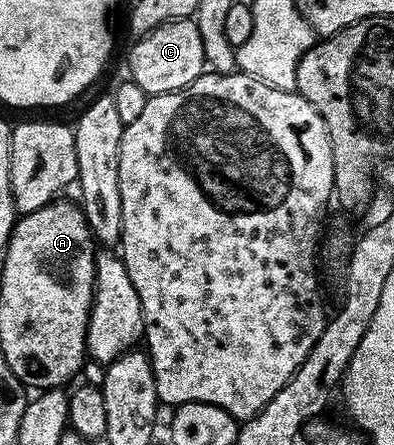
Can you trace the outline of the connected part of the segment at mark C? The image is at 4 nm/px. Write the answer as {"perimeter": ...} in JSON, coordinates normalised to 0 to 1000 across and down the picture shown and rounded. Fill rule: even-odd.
{"perimeter":[[[490,40],[437,47],[386,65],[386,74],[338,90],[330,106],[327,184],[355,191],[373,218],[406,209],[437,209],[482,196],[525,157],[518,128],[518,92]]]}

